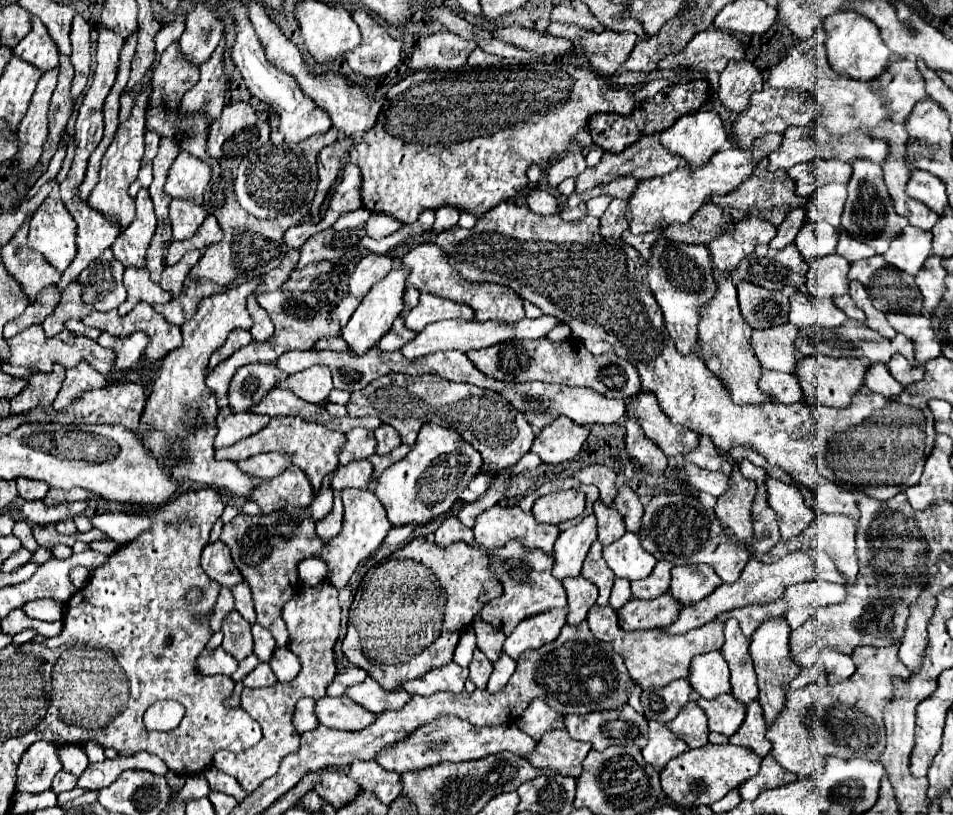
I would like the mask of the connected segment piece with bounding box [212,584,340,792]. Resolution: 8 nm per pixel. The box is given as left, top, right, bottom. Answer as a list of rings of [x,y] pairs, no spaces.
[[[318,584],[314,588],[298,592],[286,606],[282,608],[282,618],[288,626],[290,642],[288,648],[300,658],[302,668],[298,676],[290,682],[276,682],[270,688],[244,688],[240,694],[240,708],[244,708],[260,726],[262,726],[262,740],[246,752],[234,754],[228,750],[220,750],[214,754],[212,766],[220,772],[234,776],[246,792],[254,792],[264,780],[272,778],[278,768],[280,760],[288,754],[298,752],[300,734],[292,726],[294,706],[304,696],[322,698],[326,694],[326,686],[334,680],[336,666],[334,666],[334,644],[340,634],[340,604],[338,604],[338,590],[330,584]]]

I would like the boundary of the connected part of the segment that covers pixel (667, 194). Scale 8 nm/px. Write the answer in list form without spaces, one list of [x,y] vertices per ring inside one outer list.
[[[772,132],[758,138],[750,146],[750,150],[734,150],[726,146],[714,156],[714,162],[710,162],[710,166],[702,170],[686,170],[686,166],[680,166],[680,170],[674,170],[666,176],[642,180],[642,186],[638,186],[638,190],[628,200],[626,218],[630,220],[630,232],[644,234],[644,232],[654,232],[658,226],[666,228],[674,222],[678,224],[690,222],[690,218],[700,210],[700,206],[706,204],[714,194],[726,196],[732,190],[736,190],[742,182],[746,182],[752,176],[756,164],[762,158],[768,158],[770,152],[778,150],[780,144],[782,144],[780,134]]]

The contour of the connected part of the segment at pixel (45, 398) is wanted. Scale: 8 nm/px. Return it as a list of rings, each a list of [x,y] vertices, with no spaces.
[[[54,366],[52,372],[48,374],[34,374],[28,378],[28,386],[10,400],[12,404],[12,416],[20,416],[26,414],[34,408],[46,408],[52,404],[54,396],[58,394],[60,386],[64,382],[64,368],[62,366]]]

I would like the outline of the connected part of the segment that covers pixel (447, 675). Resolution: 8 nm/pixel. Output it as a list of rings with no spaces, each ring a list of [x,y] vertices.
[[[450,662],[440,670],[430,670],[428,674],[424,674],[414,682],[406,682],[402,688],[408,694],[420,694],[420,696],[430,696],[434,692],[460,694],[464,690],[466,678],[468,678],[468,670],[458,666],[456,662]]]

